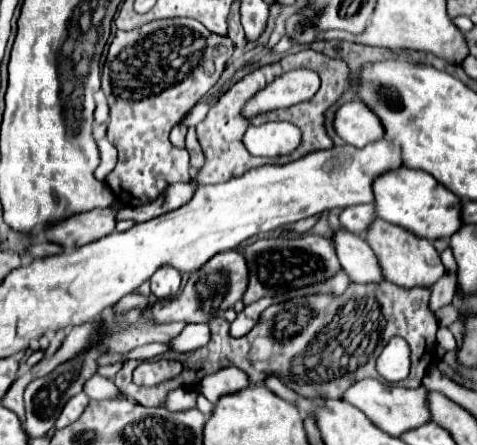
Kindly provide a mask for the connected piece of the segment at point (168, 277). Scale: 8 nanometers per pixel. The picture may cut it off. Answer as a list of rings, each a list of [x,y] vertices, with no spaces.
[[[160,267],[150,279],[152,293],[156,295],[156,299],[170,299],[178,293],[180,281],[182,281],[182,275],[176,269]]]

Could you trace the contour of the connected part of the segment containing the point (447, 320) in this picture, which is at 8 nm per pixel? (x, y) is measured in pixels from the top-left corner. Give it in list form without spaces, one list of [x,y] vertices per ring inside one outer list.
[[[446,305],[446,307],[442,307],[442,309],[436,311],[436,319],[438,319],[438,323],[444,325],[444,327],[448,327],[450,323],[454,323],[456,317],[458,317],[458,311],[456,311],[452,305]]]

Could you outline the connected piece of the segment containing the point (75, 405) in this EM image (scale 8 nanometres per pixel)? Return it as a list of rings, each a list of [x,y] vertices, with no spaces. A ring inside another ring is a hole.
[[[84,393],[74,395],[74,397],[64,405],[64,409],[62,409],[62,413],[60,413],[58,421],[56,421],[56,429],[62,429],[62,427],[70,425],[72,421],[76,421],[76,419],[82,415],[84,407],[88,405],[88,401],[90,401],[90,399],[88,399]]]

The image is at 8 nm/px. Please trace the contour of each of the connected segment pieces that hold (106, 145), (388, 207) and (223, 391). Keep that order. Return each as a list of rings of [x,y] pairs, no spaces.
[[[100,139],[98,147],[100,147],[100,165],[96,169],[96,179],[104,181],[108,177],[108,173],[116,167],[118,151],[116,151],[116,147],[108,139]]]
[[[396,169],[380,175],[374,181],[374,205],[376,215],[388,223],[400,225],[418,237],[436,241],[444,237],[452,237],[460,227],[460,199],[450,191],[444,189],[432,175],[418,171],[418,169]]]
[[[226,367],[226,369],[220,369],[220,373],[212,373],[212,375],[204,377],[200,381],[198,389],[208,401],[216,403],[220,397],[232,395],[244,387],[248,387],[246,373],[236,367]]]

